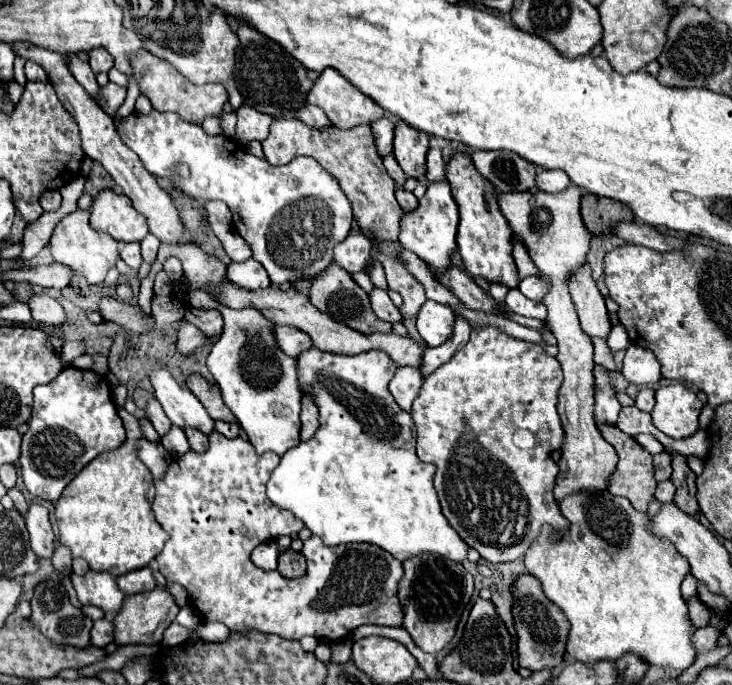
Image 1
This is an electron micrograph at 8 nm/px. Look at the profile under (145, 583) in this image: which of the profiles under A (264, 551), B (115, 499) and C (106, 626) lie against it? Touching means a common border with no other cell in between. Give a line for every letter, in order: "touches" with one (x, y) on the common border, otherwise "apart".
A: apart
B: touches (131, 570)
C: apart

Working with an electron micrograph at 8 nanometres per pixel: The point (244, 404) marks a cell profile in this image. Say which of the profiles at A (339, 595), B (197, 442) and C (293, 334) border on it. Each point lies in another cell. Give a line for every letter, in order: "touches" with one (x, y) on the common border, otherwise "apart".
A: touches (263, 452)
B: apart
C: touches (279, 346)

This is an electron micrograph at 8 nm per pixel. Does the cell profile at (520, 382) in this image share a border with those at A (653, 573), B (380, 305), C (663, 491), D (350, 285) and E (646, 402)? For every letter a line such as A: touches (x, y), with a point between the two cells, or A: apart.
A: touches (552, 529)
B: apart
C: apart
D: apart
E: apart

